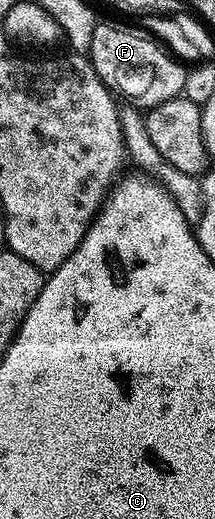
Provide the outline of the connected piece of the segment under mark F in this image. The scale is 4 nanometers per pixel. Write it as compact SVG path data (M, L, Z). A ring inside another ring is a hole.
M96 23L89 59L109 91L120 97L123 95L124 101L143 110L169 102L180 95L185 86L187 68L150 32L139 26L130 28L127 24Z

